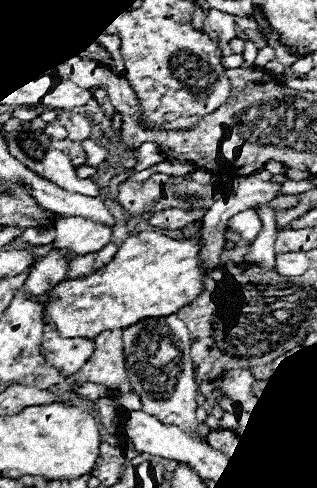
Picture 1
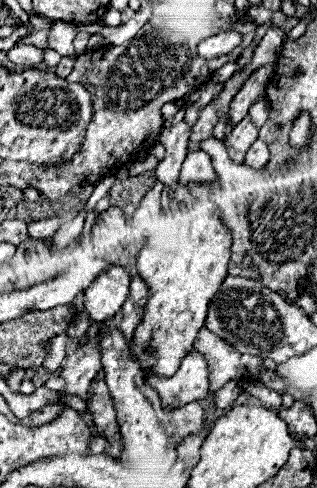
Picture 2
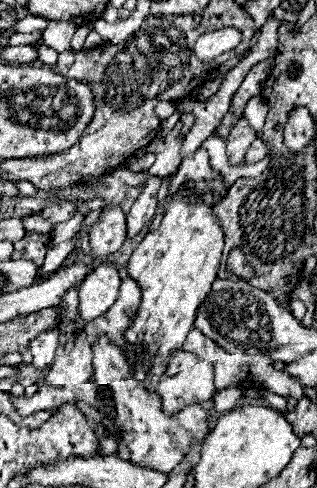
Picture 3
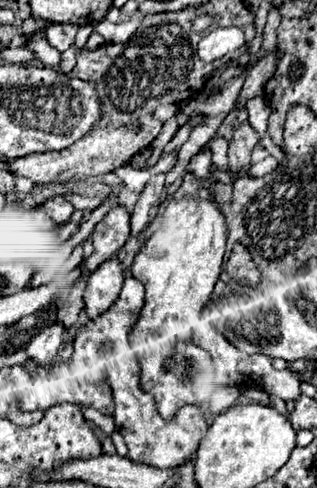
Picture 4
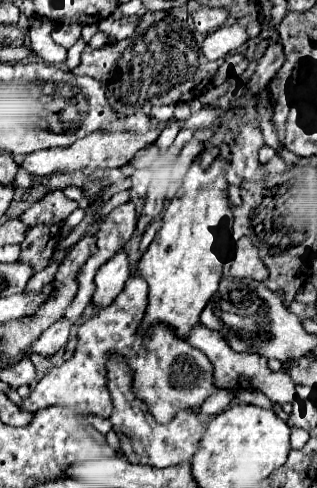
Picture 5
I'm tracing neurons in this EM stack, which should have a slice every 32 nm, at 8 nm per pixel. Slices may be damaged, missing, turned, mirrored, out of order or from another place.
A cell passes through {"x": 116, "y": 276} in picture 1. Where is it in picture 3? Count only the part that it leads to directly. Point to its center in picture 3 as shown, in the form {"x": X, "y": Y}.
{"x": 175, "y": 267}

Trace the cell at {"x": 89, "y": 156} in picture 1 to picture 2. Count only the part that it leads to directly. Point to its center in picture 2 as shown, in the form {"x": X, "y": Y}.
{"x": 44, "y": 231}

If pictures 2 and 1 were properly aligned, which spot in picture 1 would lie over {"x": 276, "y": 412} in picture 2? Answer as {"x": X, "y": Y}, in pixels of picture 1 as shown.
{"x": 103, "y": 440}

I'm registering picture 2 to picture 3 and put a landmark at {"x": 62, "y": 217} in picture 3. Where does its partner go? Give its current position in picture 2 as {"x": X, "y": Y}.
{"x": 65, "y": 217}

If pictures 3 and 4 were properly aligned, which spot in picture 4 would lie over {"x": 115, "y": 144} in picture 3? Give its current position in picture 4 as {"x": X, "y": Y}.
{"x": 118, "y": 145}

